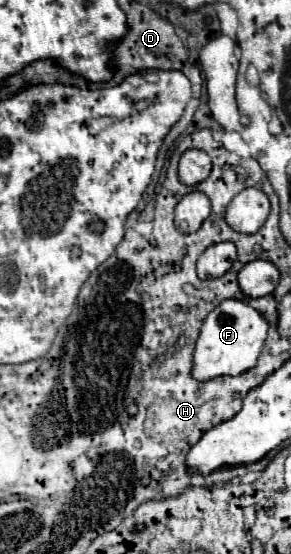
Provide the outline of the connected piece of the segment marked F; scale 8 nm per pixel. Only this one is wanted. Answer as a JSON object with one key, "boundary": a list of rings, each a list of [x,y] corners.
{"boundary":[[[225,300],[203,320],[195,352],[191,376],[199,382],[217,378],[217,376],[239,376],[245,370],[257,364],[257,358],[263,350],[267,338],[267,320],[253,310],[247,302]]]}

